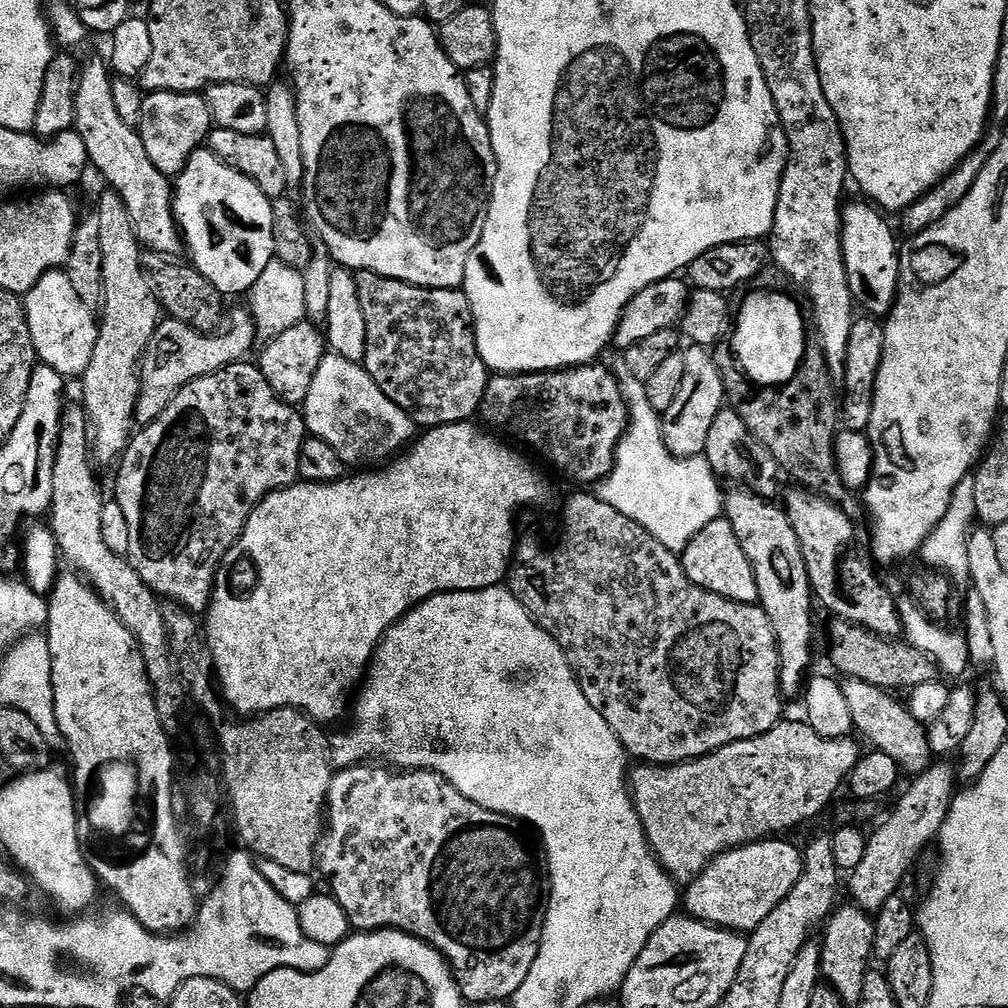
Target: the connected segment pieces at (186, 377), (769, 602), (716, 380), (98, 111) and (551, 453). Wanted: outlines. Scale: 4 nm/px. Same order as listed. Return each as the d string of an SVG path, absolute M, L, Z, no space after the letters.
M247 307L236 308L227 313L227 323L232 323L225 336L195 332L190 326L171 318L161 319L160 325L144 351L144 358L140 361L139 392L135 401L134 420L143 426L154 422L166 406L170 406L172 399L180 393L190 382L198 378L206 378L218 370L231 364L239 364L244 356L258 343L255 322L251 311Z
M732 486L732 489L727 489L724 492L724 510L723 515L730 522L730 526L734 526L734 535L738 537L738 542L742 546L742 551L745 552L746 558L750 558L750 566L754 570L754 582L758 582L758 594L760 595L759 605L763 608L766 618L770 618L772 629L776 635L776 645L778 646L778 654L780 655L780 694L785 701L792 700L801 695L806 688L806 681L809 679L810 671L808 667L812 664L812 604L814 608L814 597L812 594L812 587L808 581L806 574L806 562L802 558L802 546L798 546L798 534L794 534L794 530L790 526L790 518L787 511L783 507L780 508L767 496L760 496L757 492L751 492L749 488L743 486Z
M688 346L683 349L686 358L686 371L682 377L682 387L678 389L678 395L670 406L670 410L662 413L662 423L660 429L666 442L666 450L678 458L694 458L704 455L706 441L710 434L710 429L714 427L714 418L726 407L726 393L724 391L724 375L720 372L717 357L712 357L713 353L707 348Z
M88 60L78 72L76 81L76 122L74 131L82 138L86 146L88 164L104 175L104 180L109 189L119 192L122 202L126 202L126 214L130 214L130 226L134 226L134 234L137 240L148 252L161 252L173 258L179 257L185 251L186 245L180 235L180 227L176 224L176 215L172 213L173 185L169 177L162 175L158 166L146 158L146 148L142 146L142 138L139 131L133 125L122 122L118 110L114 107L114 92L112 90L113 77L107 63L100 60Z
M604 362L560 368L557 372L493 375L479 415L484 416L483 423L489 429L497 433L512 431L518 439L525 440L562 475L577 480L580 486L599 485L612 473L616 447L629 426L628 401L615 371Z

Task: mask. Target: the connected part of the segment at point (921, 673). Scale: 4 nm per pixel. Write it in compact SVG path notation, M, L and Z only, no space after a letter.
M836 618L831 622L833 624L828 628L828 644L832 647L832 664L841 677L870 682L870 686L885 690L911 690L926 682L941 679L942 674L925 649L914 648L900 638L879 636L862 626L851 624L848 620Z

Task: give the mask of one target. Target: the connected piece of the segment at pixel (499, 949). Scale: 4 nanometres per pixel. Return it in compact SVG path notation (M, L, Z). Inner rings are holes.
M361 762L350 768L339 769L332 777L326 805L326 827L319 844L316 845L316 862L318 872L328 879L327 891L336 899L338 906L346 910L349 925L357 933L391 930L405 932L408 936L426 942L444 955L444 960L452 969L452 977L460 987L460 995L469 1005L496 1004L499 1000L511 1001L518 986L526 982L526 974L530 974L530 966L534 966L534 958L538 958L540 939L552 893L552 879L548 873L547 859L537 845L537 849L532 845L531 838L524 831L526 828L521 821L494 810L486 810L478 806L478 802L470 802L470 798L466 798L466 794L457 790L442 774L423 770L393 771L391 767L381 766L376 762Z

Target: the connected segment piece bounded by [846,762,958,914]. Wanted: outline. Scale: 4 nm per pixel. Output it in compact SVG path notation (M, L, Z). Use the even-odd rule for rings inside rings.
M933 762L933 764L925 770L921 776L915 777L911 781L912 785L899 793L900 801L892 808L892 813L884 820L884 825L868 836L868 845L866 846L866 855L862 858L862 862L847 877L846 892L850 895L851 903L857 904L863 912L875 914L882 910L882 906L886 903L886 898L897 895L901 891L900 888L904 884L904 879L908 876L908 871L912 868L912 863L919 858L924 852L924 847L928 843L935 841L939 837L942 826L946 822L946 814L950 814L950 806L952 800L956 797L958 791L958 772L955 767L952 768L948 762Z

